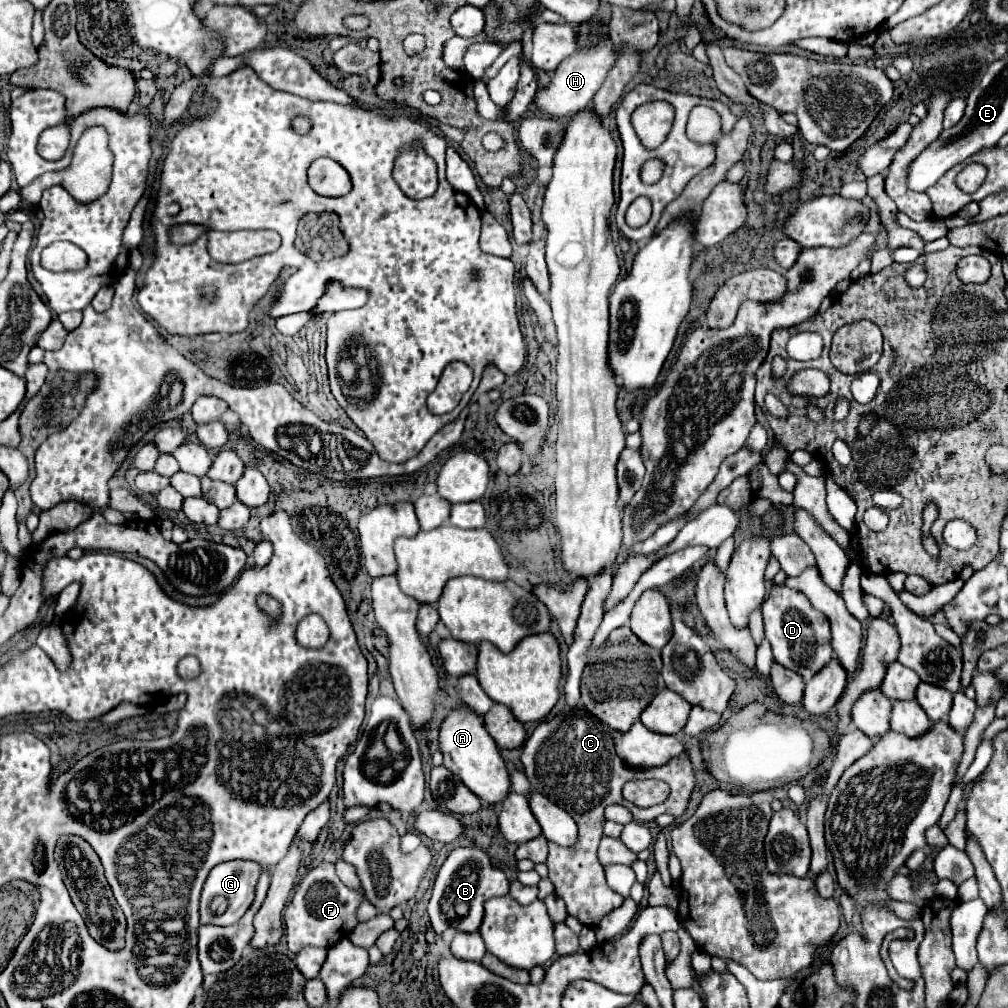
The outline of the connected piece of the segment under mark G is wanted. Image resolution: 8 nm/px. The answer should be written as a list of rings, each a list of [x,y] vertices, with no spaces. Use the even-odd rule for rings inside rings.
[[[233,860],[215,866],[201,892],[201,924],[215,924],[215,926],[231,926],[235,924],[251,906],[255,898],[255,884],[259,880],[261,868],[255,862],[247,860]]]

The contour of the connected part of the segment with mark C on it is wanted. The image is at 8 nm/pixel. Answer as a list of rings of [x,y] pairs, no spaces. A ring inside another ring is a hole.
[[[571,710],[559,712],[555,720],[541,722],[535,728],[531,738],[523,746],[521,762],[525,776],[531,782],[531,788],[551,798],[551,802],[567,810],[571,818],[577,822],[579,836],[573,846],[563,848],[557,844],[549,844],[549,880],[555,886],[555,894],[565,900],[569,916],[575,916],[583,926],[595,928],[603,916],[607,916],[623,904],[623,898],[607,886],[605,870],[597,860],[597,846],[601,840],[605,806],[621,804],[630,810],[635,820],[642,822],[653,821],[655,816],[665,813],[673,815],[675,819],[680,818],[686,811],[689,796],[695,786],[689,756],[681,752],[663,766],[641,770],[631,768],[617,756],[609,726],[605,726],[599,718],[593,718],[587,710]],[[637,778],[657,778],[671,786],[671,794],[663,802],[663,806],[639,808],[623,798],[621,790],[625,782]]]

